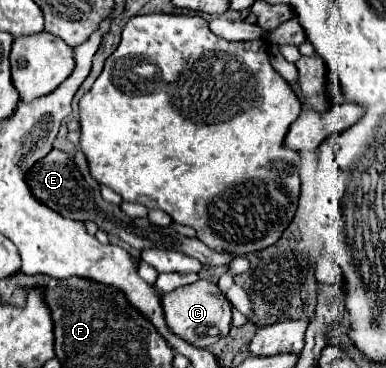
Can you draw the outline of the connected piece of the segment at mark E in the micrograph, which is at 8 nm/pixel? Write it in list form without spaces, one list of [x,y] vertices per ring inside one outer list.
[[[53,148],[45,158],[41,158],[27,174],[25,174],[25,182],[31,190],[31,194],[35,196],[37,202],[45,204],[47,208],[59,212],[61,216],[65,218],[71,218],[71,220],[81,220],[81,222],[87,222],[87,220],[93,220],[99,230],[105,230],[109,234],[115,234],[119,236],[121,240],[125,240],[131,248],[137,248],[137,250],[143,250],[143,248],[173,248],[173,250],[179,250],[187,256],[193,256],[197,258],[201,264],[207,264],[207,266],[229,266],[229,262],[233,260],[231,254],[227,252],[217,252],[217,250],[211,250],[207,244],[203,244],[199,238],[187,238],[187,236],[181,236],[177,234],[171,226],[167,228],[161,228],[161,226],[155,226],[149,222],[149,218],[129,218],[121,206],[115,206],[115,204],[109,204],[101,198],[101,192],[99,188],[91,188],[85,178],[81,176],[77,164],[73,162],[73,158],[69,154],[65,154],[63,150],[57,150]]]

